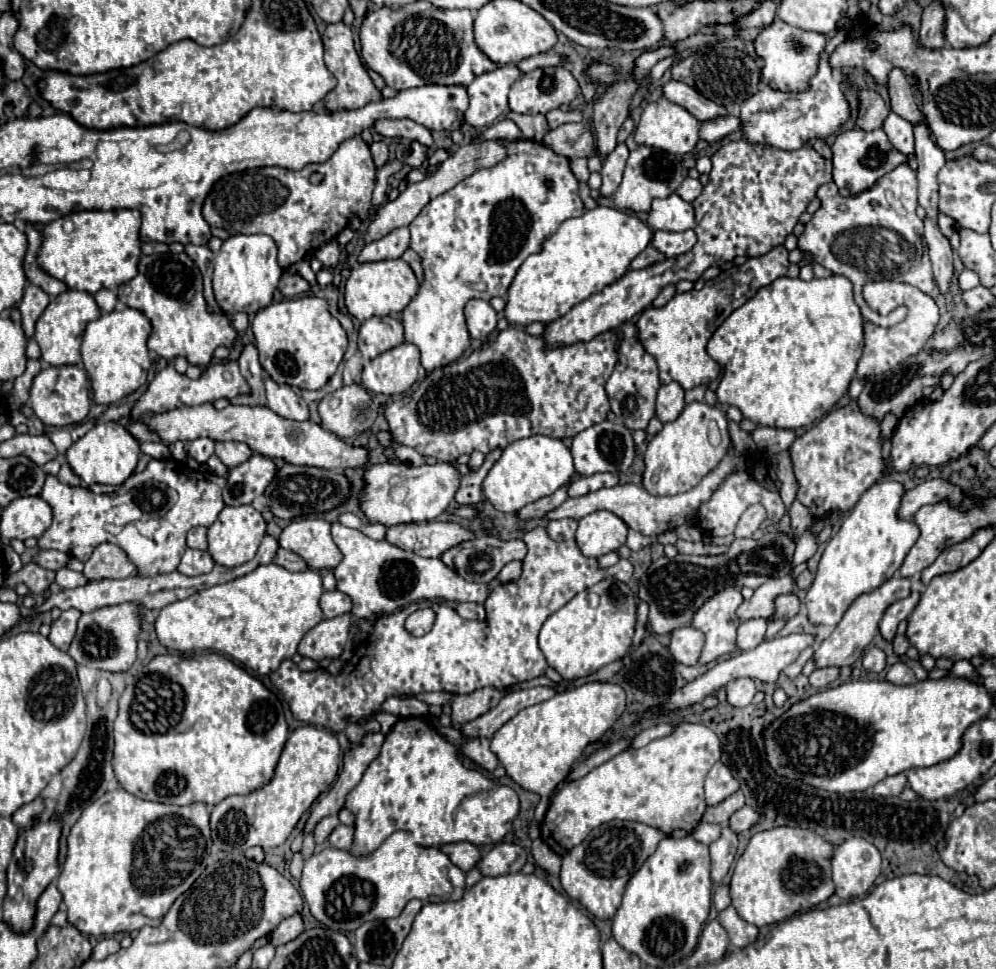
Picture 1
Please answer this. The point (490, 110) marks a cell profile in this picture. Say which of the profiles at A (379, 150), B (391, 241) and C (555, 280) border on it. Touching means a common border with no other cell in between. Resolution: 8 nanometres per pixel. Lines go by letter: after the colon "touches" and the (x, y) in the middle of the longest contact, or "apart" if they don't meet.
A: apart
B: apart
C: apart

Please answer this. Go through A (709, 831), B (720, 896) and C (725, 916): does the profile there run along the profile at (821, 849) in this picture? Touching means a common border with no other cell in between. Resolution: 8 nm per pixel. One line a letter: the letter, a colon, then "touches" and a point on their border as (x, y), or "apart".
A: apart
B: touches (729, 893)
C: touches (744, 919)

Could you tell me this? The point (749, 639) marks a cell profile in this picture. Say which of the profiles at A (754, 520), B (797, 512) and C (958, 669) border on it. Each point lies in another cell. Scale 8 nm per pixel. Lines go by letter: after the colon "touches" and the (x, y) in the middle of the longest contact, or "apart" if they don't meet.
A: apart
B: apart
C: apart

